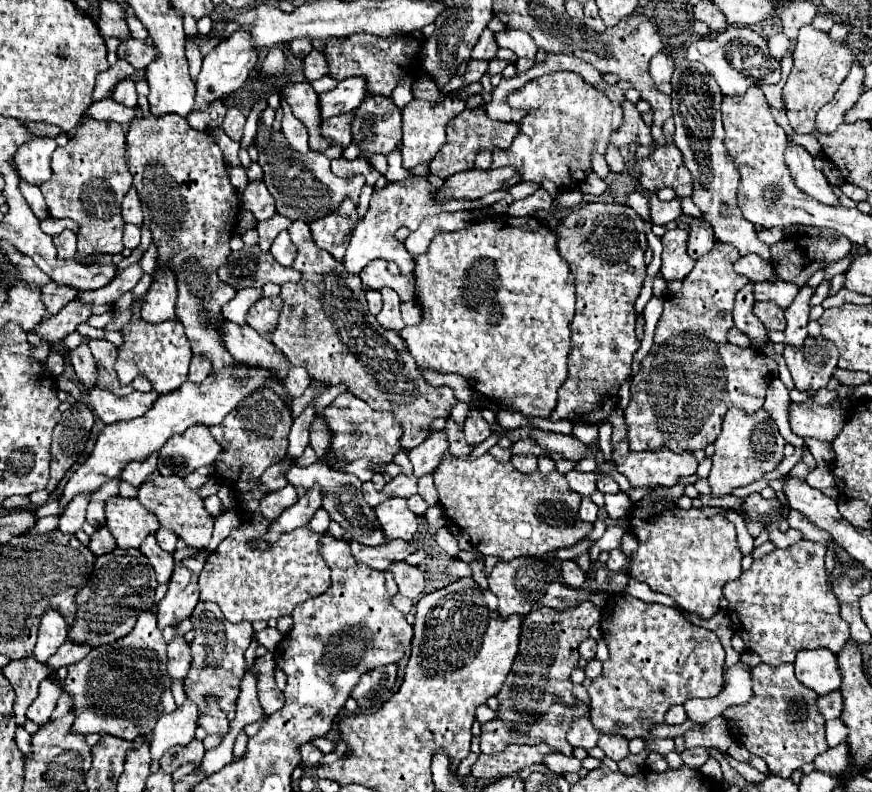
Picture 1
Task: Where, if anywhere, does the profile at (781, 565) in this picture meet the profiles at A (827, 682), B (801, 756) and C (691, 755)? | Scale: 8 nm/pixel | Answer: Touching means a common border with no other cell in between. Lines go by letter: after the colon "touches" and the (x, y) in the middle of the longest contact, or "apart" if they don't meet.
A: touches (815, 648)
B: touches (778, 664)
C: apart

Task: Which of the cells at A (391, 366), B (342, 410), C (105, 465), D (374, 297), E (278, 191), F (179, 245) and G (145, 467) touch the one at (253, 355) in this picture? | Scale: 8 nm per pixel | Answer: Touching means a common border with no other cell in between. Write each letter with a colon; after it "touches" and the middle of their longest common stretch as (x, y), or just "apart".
A: touches (280, 349)
B: apart
C: touches (258, 366)
D: apart
E: apart
F: touches (224, 344)
G: apart

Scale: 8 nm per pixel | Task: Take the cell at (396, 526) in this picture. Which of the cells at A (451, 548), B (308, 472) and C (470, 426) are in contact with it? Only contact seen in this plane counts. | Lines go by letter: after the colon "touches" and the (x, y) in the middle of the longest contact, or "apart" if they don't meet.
A: apart
B: touches (379, 524)
C: apart

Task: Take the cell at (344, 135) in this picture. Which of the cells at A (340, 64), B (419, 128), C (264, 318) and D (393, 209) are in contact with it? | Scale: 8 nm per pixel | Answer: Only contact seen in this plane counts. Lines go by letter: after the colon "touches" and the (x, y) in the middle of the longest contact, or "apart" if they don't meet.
A: apart
B: apart
C: apart
D: apart

